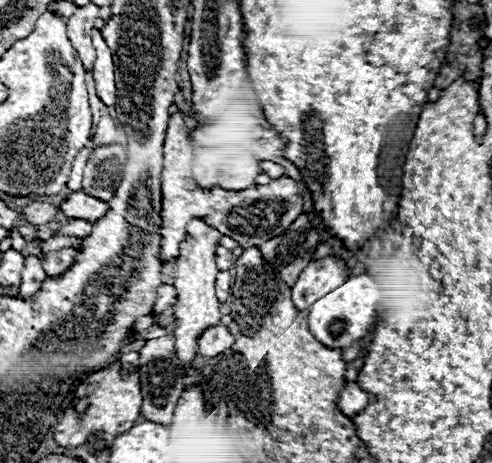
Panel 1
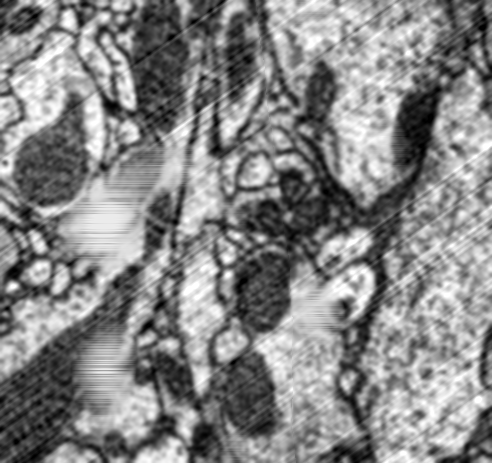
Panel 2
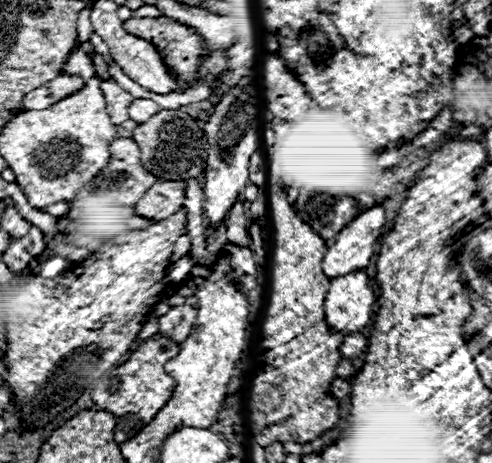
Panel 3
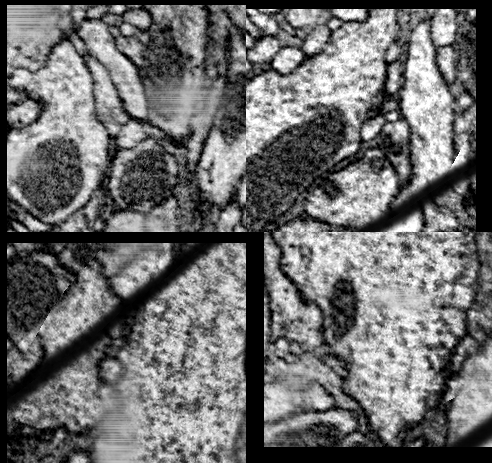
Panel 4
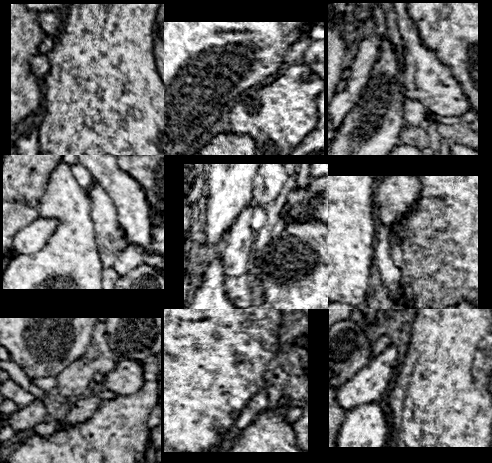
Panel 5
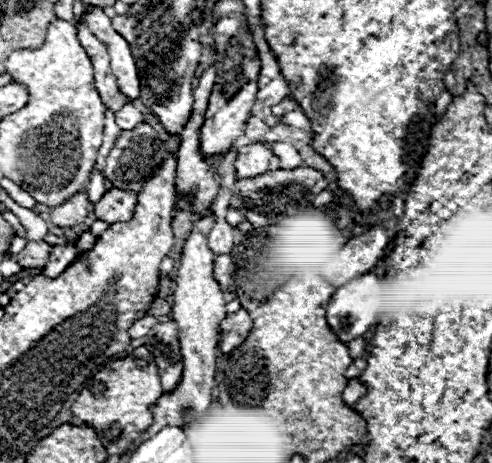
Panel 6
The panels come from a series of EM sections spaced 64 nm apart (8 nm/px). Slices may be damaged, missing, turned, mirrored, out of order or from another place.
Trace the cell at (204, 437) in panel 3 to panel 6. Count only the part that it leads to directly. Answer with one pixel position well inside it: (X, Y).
(165, 462)

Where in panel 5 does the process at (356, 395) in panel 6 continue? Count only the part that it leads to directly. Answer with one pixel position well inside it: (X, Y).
(40, 64)

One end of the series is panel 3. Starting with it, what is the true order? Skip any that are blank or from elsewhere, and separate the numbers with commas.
3, 5, 4, 6, 2, 1

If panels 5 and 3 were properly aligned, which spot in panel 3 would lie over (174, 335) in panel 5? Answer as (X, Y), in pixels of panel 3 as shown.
(362, 26)

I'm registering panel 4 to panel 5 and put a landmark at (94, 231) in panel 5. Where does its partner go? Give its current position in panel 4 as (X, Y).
(95, 106)

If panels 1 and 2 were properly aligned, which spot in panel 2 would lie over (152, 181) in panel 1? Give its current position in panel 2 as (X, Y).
(178, 179)

